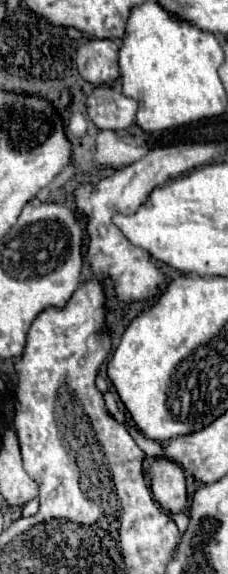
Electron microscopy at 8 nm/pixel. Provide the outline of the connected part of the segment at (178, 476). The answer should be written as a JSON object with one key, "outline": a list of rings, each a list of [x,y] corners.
{"outline":[[[155,460],[149,468],[151,474],[151,490],[159,506],[169,512],[185,512],[187,508],[187,490],[183,468],[171,460]]]}

